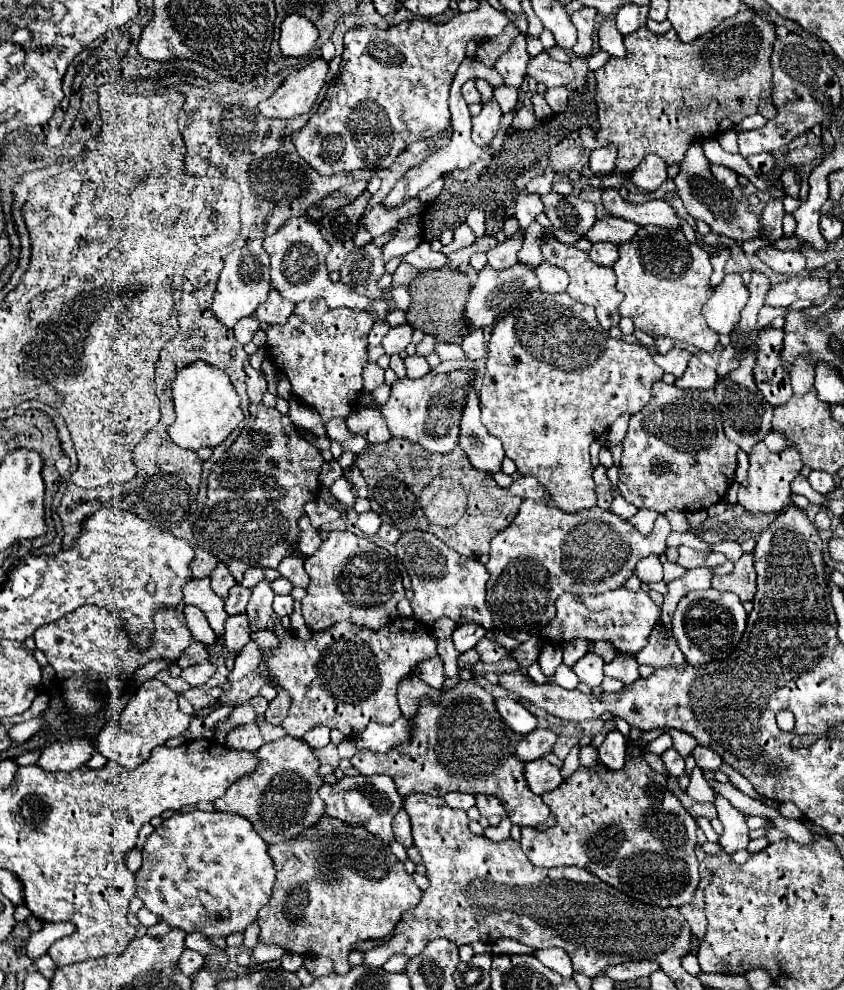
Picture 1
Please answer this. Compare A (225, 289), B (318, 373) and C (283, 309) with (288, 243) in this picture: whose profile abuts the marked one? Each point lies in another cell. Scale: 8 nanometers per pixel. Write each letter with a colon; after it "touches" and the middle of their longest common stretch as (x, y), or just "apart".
A: touches (269, 262)
B: touches (330, 307)
C: touches (282, 295)

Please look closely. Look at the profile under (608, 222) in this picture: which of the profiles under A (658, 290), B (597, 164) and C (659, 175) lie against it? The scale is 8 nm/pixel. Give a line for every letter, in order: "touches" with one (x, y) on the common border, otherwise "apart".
A: touches (630, 239)
B: apart
C: apart

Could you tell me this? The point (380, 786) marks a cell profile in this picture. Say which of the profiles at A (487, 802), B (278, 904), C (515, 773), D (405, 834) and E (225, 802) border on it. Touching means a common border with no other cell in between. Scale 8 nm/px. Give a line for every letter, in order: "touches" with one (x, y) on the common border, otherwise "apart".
A: apart
B: touches (360, 826)
C: touches (389, 777)
D: touches (393, 820)
E: touches (322, 799)

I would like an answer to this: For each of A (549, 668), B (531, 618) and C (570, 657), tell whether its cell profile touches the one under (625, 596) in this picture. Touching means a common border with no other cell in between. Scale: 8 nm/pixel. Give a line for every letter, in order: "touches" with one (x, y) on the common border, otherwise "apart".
A: touches (553, 644)
B: touches (574, 594)
C: touches (576, 639)

